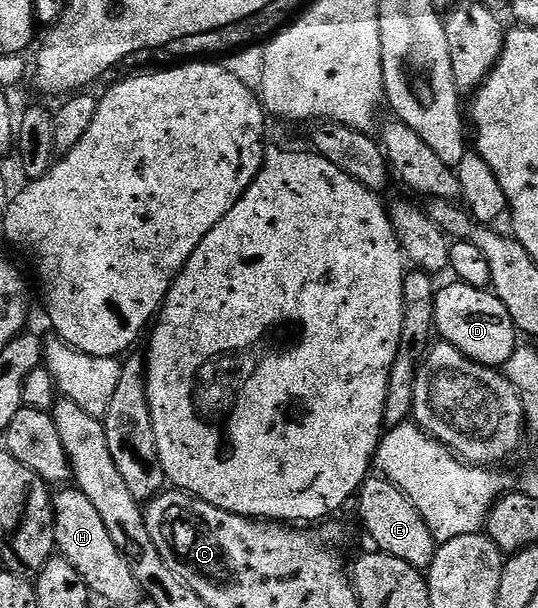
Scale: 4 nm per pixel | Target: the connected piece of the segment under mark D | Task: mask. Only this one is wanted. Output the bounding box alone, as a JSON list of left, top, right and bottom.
[434,281,520,369]

